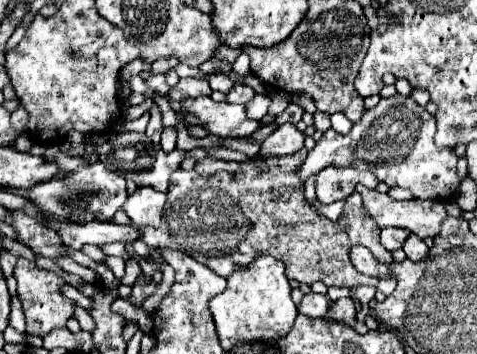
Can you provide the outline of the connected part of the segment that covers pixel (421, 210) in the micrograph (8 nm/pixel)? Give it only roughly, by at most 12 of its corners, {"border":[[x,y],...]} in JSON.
{"border":[[357,186],[379,228],[437,236],[447,218],[443,202],[403,200]]}

